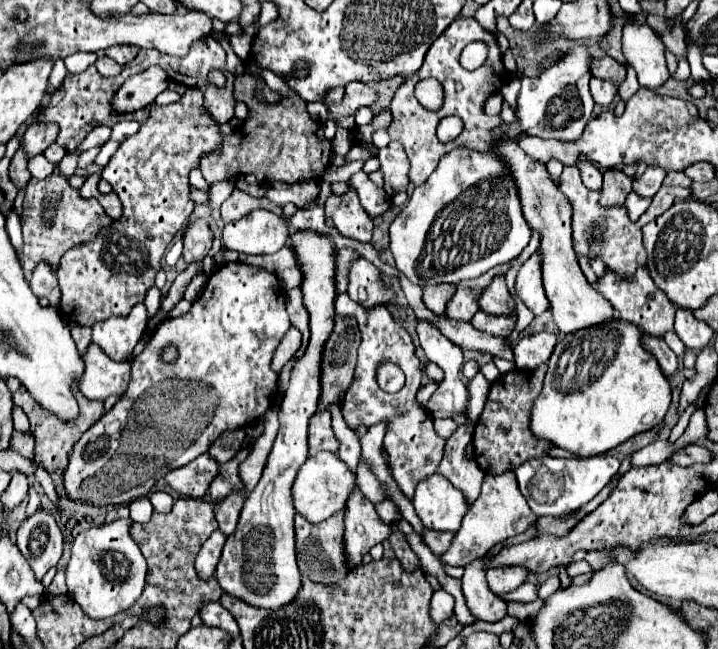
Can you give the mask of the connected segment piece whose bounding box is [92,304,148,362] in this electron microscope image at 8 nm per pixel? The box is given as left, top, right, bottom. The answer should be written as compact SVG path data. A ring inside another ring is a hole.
M136 304L126 318L110 318L108 322L92 328L92 342L98 344L112 360L126 362L132 358L134 346L146 330L148 310L144 304Z

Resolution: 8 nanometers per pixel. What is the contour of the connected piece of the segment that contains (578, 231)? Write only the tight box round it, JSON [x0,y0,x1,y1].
[560,166,692,278]

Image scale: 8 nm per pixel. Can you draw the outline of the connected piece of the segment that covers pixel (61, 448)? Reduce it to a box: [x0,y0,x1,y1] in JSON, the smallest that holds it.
[14,386,102,474]

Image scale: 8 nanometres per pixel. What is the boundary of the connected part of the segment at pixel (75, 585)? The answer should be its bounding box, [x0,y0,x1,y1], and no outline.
[66,520,148,618]

